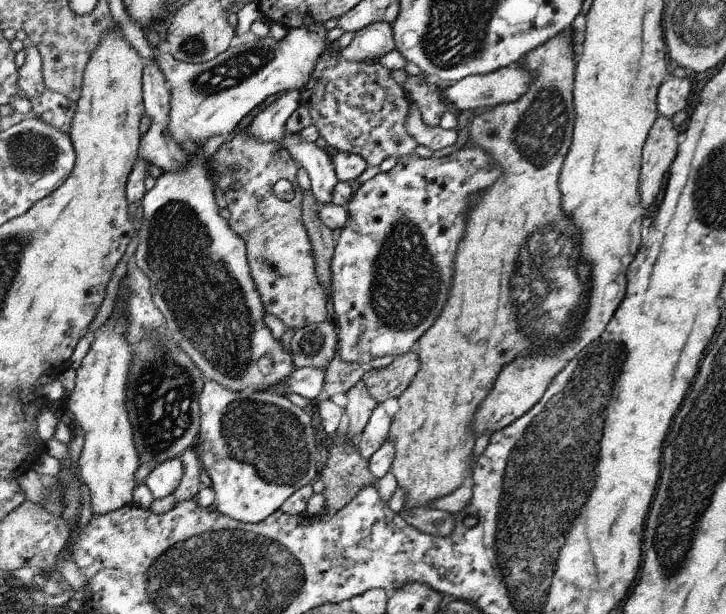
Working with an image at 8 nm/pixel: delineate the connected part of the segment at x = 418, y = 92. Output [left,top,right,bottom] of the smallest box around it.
[402,73,451,126]

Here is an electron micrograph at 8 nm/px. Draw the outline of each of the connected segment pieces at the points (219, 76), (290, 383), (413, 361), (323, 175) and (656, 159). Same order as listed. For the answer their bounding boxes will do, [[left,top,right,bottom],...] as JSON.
[[155,24,330,147],[271,367,326,400],[363,348,420,402],[281,132,338,203],[640,116,682,209]]

